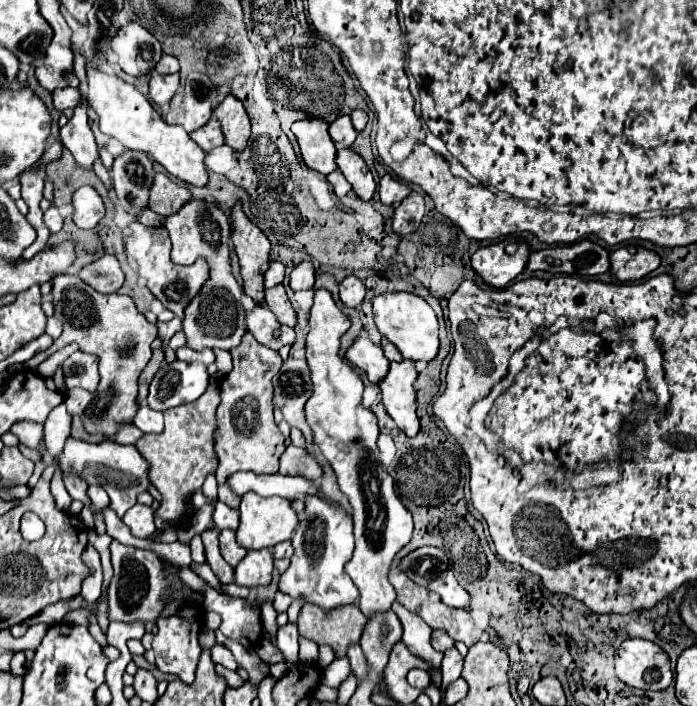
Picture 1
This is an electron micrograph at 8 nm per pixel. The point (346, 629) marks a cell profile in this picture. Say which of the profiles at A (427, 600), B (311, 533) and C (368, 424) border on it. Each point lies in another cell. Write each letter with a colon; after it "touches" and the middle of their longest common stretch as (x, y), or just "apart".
A: apart
B: touches (329, 609)
C: touches (361, 611)

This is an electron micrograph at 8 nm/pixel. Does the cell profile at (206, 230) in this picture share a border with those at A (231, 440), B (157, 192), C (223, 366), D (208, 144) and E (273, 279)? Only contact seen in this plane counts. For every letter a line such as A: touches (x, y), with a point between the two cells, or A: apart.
A: touches (240, 342)
B: touches (179, 209)
C: touches (222, 349)
D: apart
E: apart

